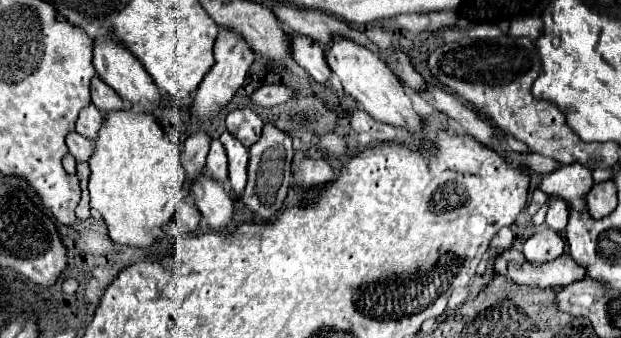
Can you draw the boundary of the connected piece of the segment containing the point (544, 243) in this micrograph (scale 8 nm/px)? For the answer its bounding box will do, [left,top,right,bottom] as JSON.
[523,228,563,262]

